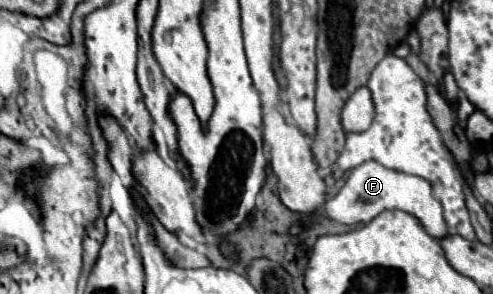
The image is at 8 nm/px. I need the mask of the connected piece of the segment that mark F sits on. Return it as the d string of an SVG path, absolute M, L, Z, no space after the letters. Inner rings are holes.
M365 162L357 168L353 168L351 176L347 178L345 186L339 190L335 198L329 198L325 204L325 212L331 220L341 224L367 224L369 220L377 218L383 210L403 210L413 214L421 220L421 224L429 230L429 234L437 240L443 240L449 236L441 202L433 196L433 188L427 180L421 180L419 176L389 170L377 162Z

